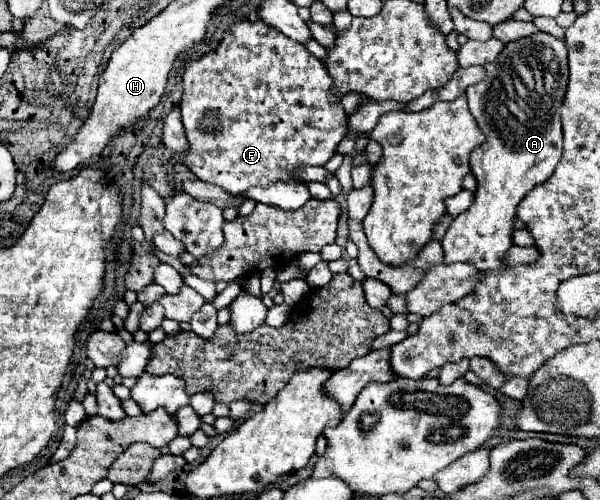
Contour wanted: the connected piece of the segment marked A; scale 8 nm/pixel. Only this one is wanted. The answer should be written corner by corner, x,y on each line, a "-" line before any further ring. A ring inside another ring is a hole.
536,32
508,42
484,70
484,80
466,88
470,114
486,134
486,142
470,154
470,172
476,178
474,202
452,220
440,240
446,264
468,262
482,272
504,268
502,258
512,246
516,206
536,184
550,178
562,156
558,108
568,84
566,44
546,32

